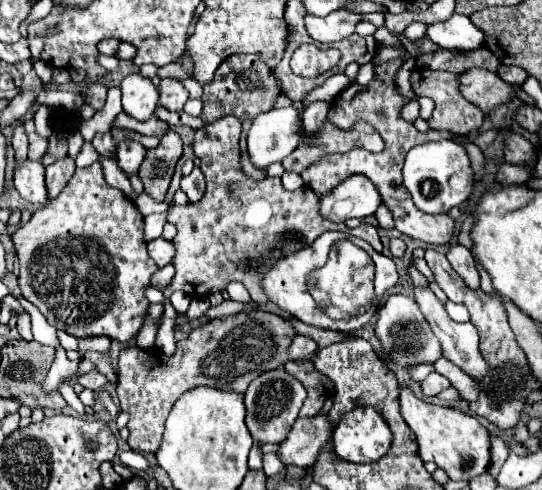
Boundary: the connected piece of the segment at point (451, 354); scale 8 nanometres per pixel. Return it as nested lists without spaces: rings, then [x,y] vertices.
[[[414,288],[414,294],[416,294],[416,302],[418,302],[418,306],[420,306],[424,318],[428,320],[428,324],[430,324],[434,336],[436,336],[436,338],[440,340],[440,344],[442,344],[444,356],[446,356],[448,360],[452,360],[456,366],[460,366],[468,376],[482,380],[482,378],[486,376],[486,372],[488,372],[488,360],[484,360],[484,356],[482,356],[482,352],[480,352],[480,348],[478,348],[480,342],[478,342],[478,332],[476,332],[476,328],[474,328],[470,322],[466,322],[466,324],[454,322],[454,320],[446,314],[444,304],[434,296],[434,292],[432,292],[430,288]]]

